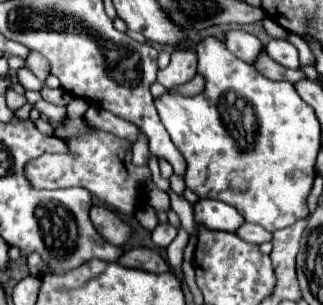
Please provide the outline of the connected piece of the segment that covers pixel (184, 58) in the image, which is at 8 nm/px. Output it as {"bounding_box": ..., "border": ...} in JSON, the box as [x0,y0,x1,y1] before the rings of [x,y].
{"bounding_box":[157,48,197,90],"border":[[[177,48],[171,54],[171,64],[165,70],[159,70],[157,82],[171,90],[193,80],[195,74],[197,74],[197,54],[191,48]]]}

